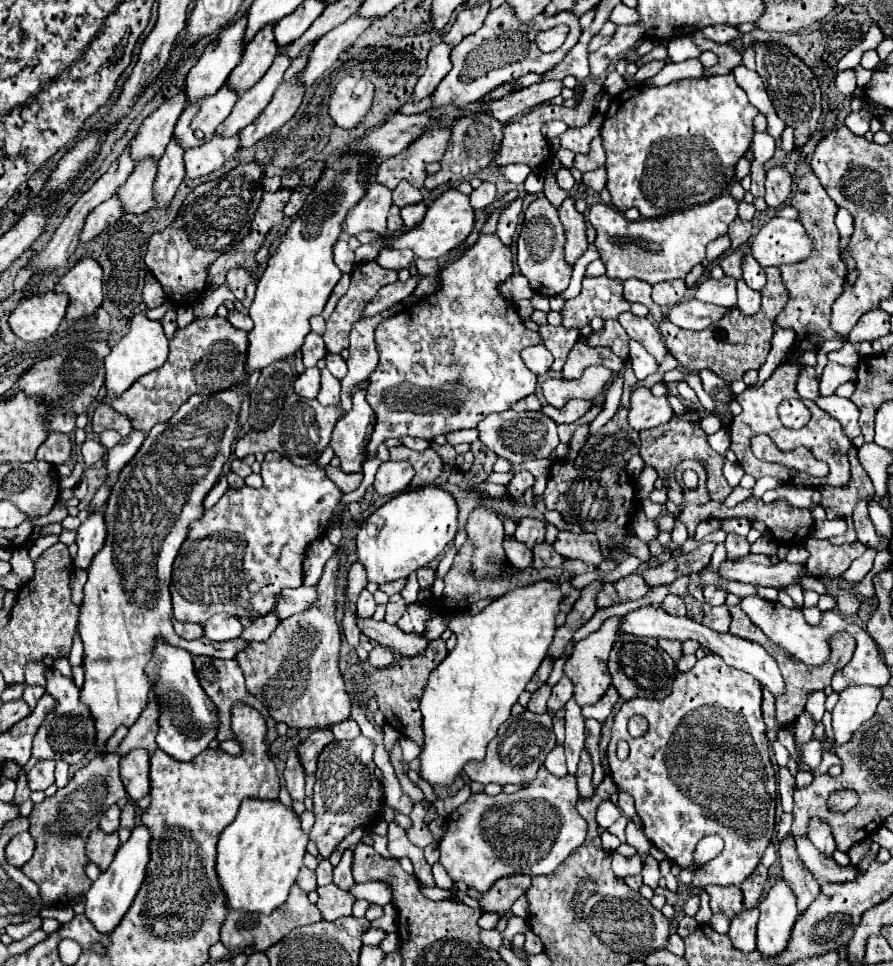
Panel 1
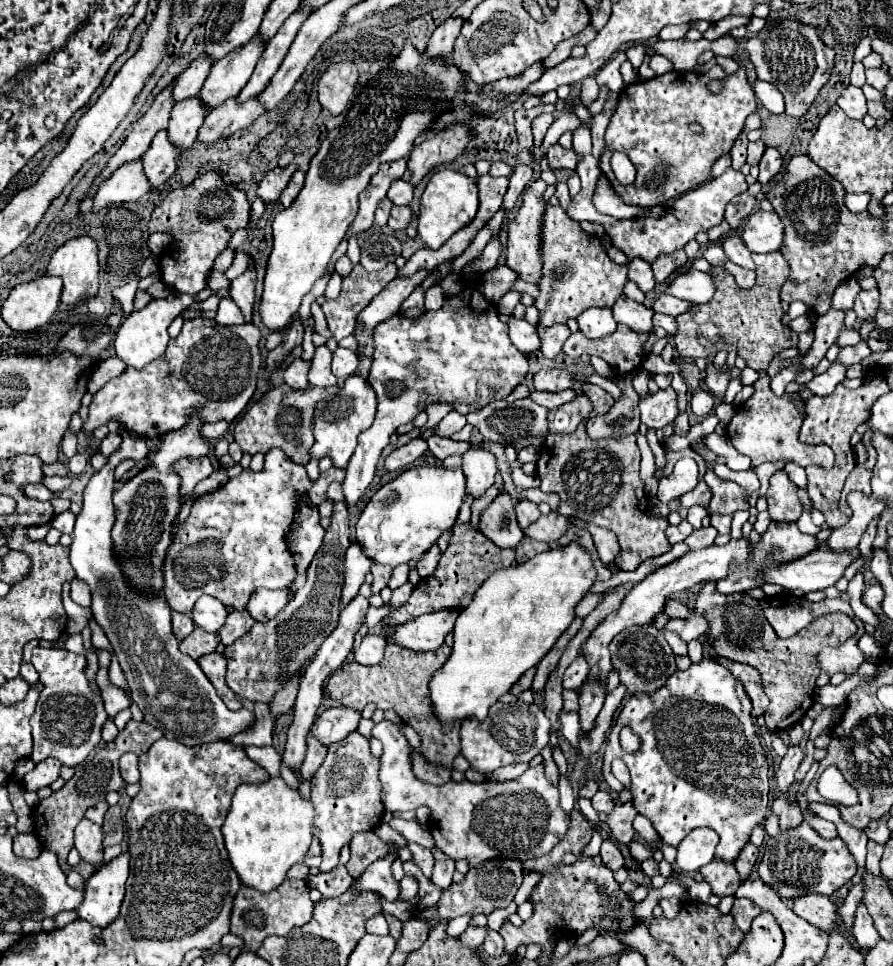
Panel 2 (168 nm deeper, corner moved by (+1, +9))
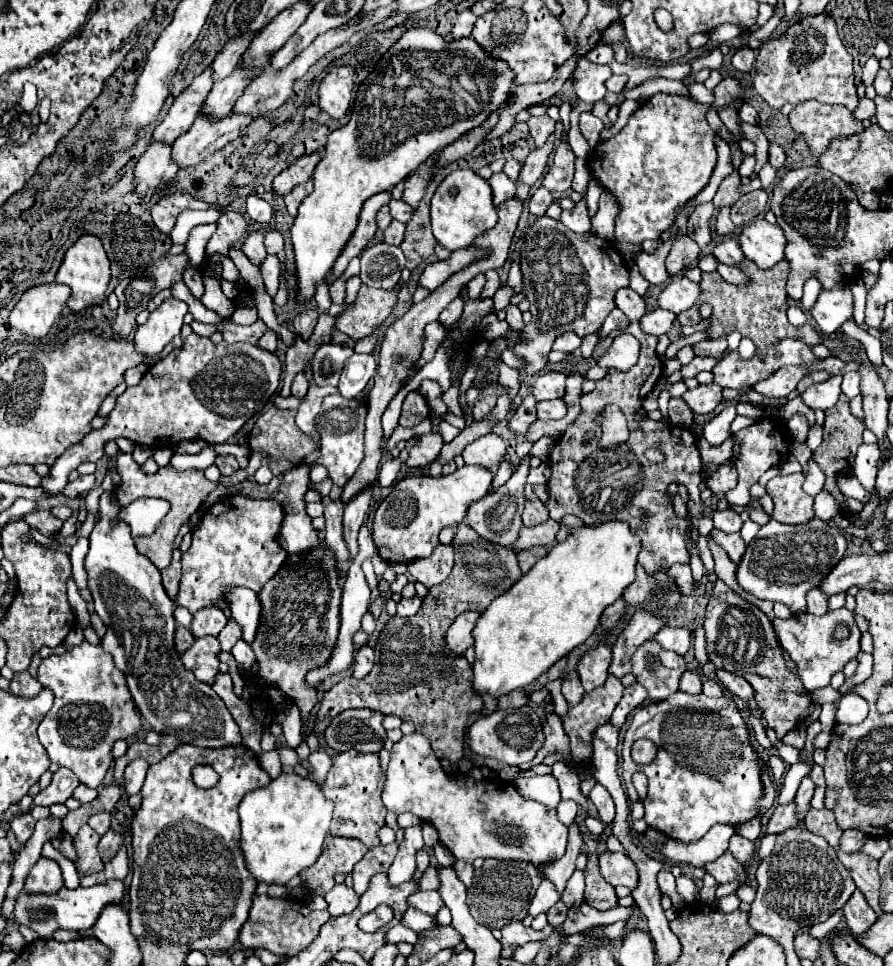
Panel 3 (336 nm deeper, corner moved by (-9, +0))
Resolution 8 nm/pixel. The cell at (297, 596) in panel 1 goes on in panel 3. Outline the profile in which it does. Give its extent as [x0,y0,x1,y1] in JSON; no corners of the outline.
[224,586,258,644]

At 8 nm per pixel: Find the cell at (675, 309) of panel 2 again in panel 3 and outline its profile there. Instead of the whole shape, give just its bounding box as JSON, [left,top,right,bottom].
[640,308,676,336]

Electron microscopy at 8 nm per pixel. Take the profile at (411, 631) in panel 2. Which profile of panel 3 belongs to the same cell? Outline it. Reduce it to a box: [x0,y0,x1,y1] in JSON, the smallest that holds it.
[446,610,480,654]

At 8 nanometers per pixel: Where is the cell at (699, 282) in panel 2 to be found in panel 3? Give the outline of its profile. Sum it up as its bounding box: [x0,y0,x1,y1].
[656,276,698,314]

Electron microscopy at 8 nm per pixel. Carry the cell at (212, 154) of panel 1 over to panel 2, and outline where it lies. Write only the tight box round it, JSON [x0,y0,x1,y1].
[198,99,264,145]

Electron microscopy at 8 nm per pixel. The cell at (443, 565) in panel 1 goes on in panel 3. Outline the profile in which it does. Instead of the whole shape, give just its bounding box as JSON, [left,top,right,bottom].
[492,462,514,490]

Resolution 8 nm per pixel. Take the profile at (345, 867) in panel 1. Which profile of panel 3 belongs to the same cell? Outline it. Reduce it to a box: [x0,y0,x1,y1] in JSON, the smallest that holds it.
[324,884,358,918]

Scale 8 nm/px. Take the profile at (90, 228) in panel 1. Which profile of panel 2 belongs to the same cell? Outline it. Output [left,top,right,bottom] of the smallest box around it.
[92,159,150,213]

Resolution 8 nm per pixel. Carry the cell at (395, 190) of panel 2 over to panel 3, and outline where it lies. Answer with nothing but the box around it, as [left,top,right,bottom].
[388,200,412,224]

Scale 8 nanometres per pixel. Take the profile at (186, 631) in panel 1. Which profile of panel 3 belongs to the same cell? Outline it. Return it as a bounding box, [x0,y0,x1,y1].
[174,626,194,654]

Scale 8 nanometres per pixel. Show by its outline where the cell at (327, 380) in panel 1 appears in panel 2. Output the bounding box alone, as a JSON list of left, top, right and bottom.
[308,347,336,387]

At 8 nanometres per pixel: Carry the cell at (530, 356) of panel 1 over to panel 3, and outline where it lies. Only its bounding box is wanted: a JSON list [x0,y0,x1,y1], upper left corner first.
[504,304,524,332]

